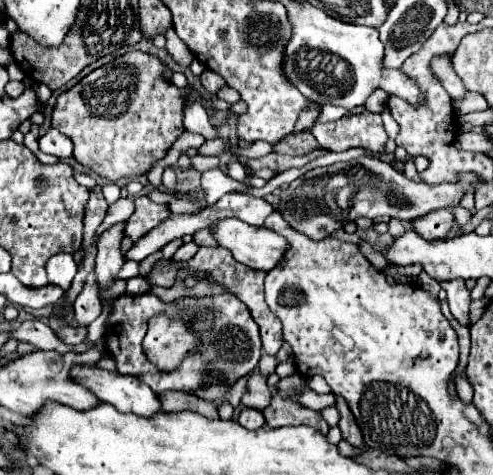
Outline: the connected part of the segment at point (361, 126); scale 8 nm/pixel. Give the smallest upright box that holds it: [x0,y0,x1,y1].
[311,112,387,152]

